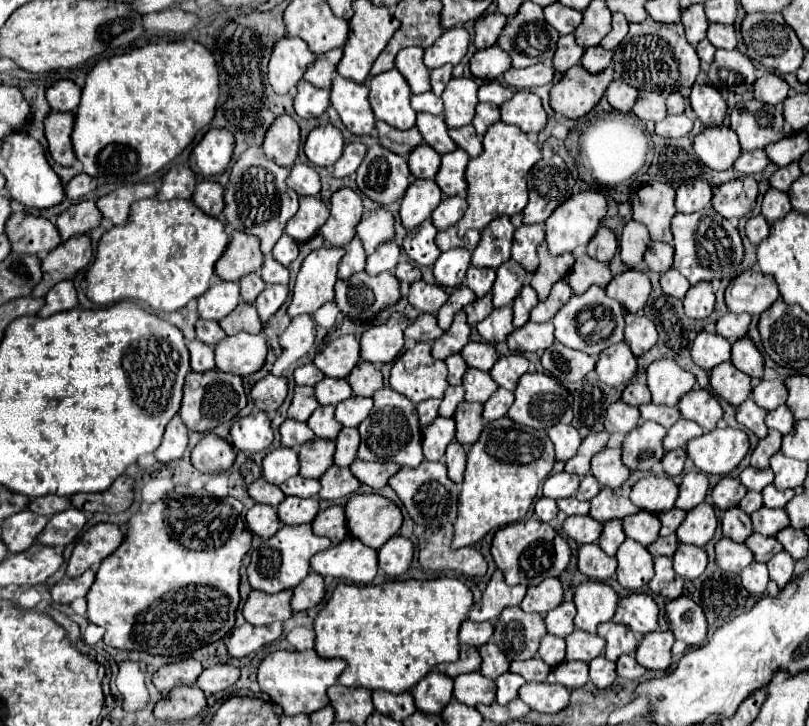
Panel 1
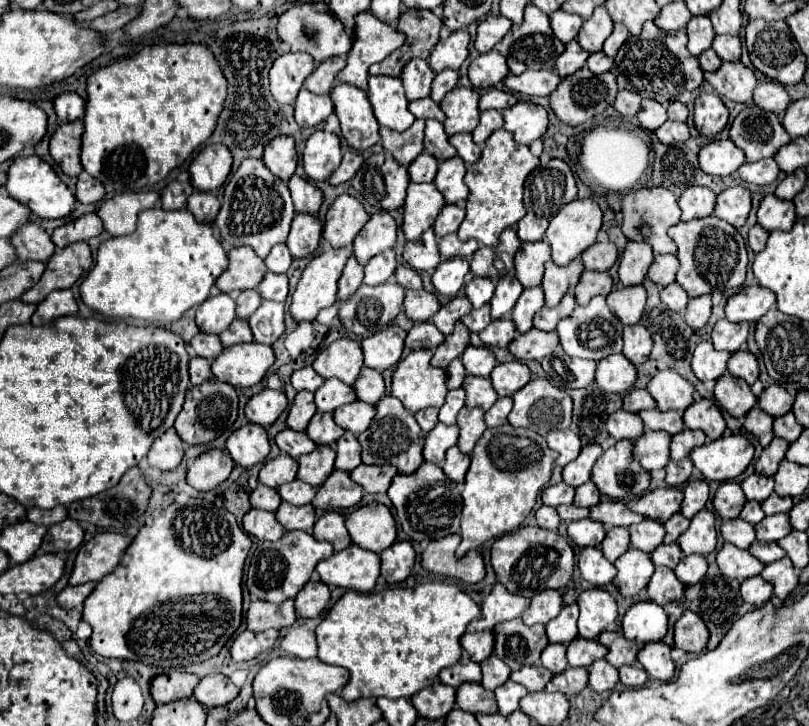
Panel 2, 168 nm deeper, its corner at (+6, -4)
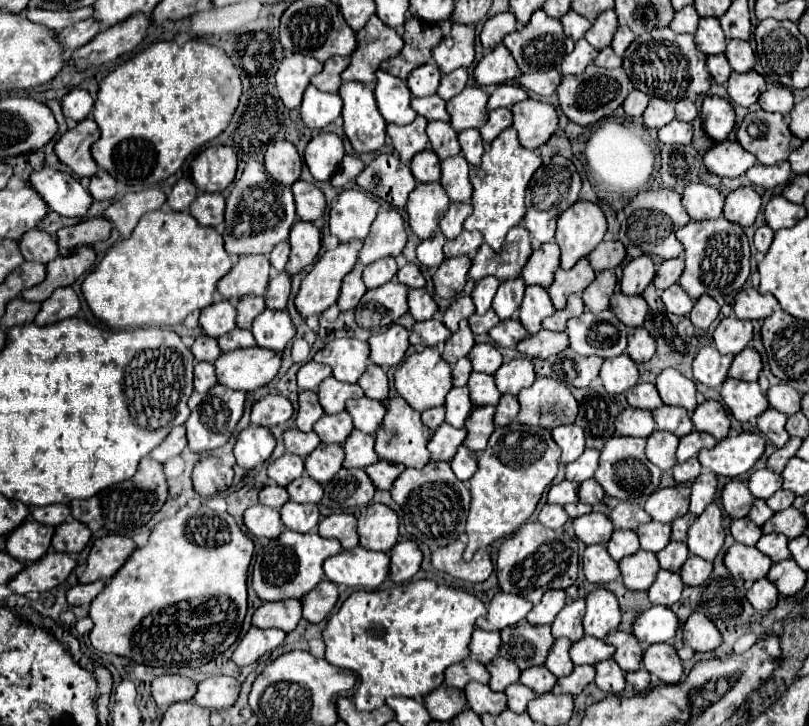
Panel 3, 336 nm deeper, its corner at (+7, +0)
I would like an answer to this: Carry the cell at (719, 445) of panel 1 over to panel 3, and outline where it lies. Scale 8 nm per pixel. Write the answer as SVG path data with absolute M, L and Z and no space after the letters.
M740 433L722 439L714 449L700 451L700 465L724 477L738 477L748 473L764 455L766 439L756 433Z

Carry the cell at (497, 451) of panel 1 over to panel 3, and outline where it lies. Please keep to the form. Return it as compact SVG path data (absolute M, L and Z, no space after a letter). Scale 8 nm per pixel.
M510 423L506 427L496 427L488 447L480 455L478 471L470 479L470 513L466 521L468 547L464 559L470 561L474 551L488 547L496 539L510 537L518 531L522 523L534 513L544 489L552 483L558 473L560 447L552 439L548 429L528 427L522 423Z

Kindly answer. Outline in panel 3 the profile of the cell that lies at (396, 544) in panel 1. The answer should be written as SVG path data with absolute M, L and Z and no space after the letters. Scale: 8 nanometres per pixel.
M400 541L390 551L390 579L394 583L404 583L412 579L422 563L422 551L414 541Z

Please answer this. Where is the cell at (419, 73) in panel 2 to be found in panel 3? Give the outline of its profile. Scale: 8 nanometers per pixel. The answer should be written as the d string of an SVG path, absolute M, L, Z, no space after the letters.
M426 63L426 65L418 67L418 71L414 71L414 75L408 77L408 87L414 97L428 97L428 95L436 93L440 79L442 79L442 73L440 73L438 65Z

